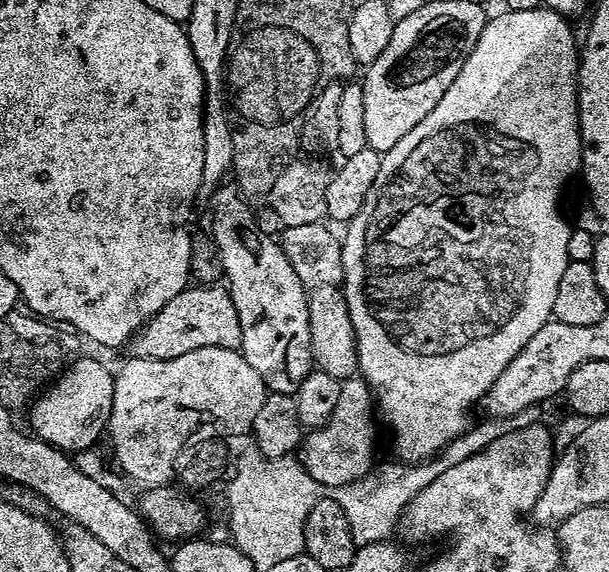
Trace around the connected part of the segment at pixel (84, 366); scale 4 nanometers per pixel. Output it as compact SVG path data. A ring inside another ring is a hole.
M81 358L70 364L35 399L30 407L36 437L64 452L92 449L106 431L112 408L114 375L99 361Z

